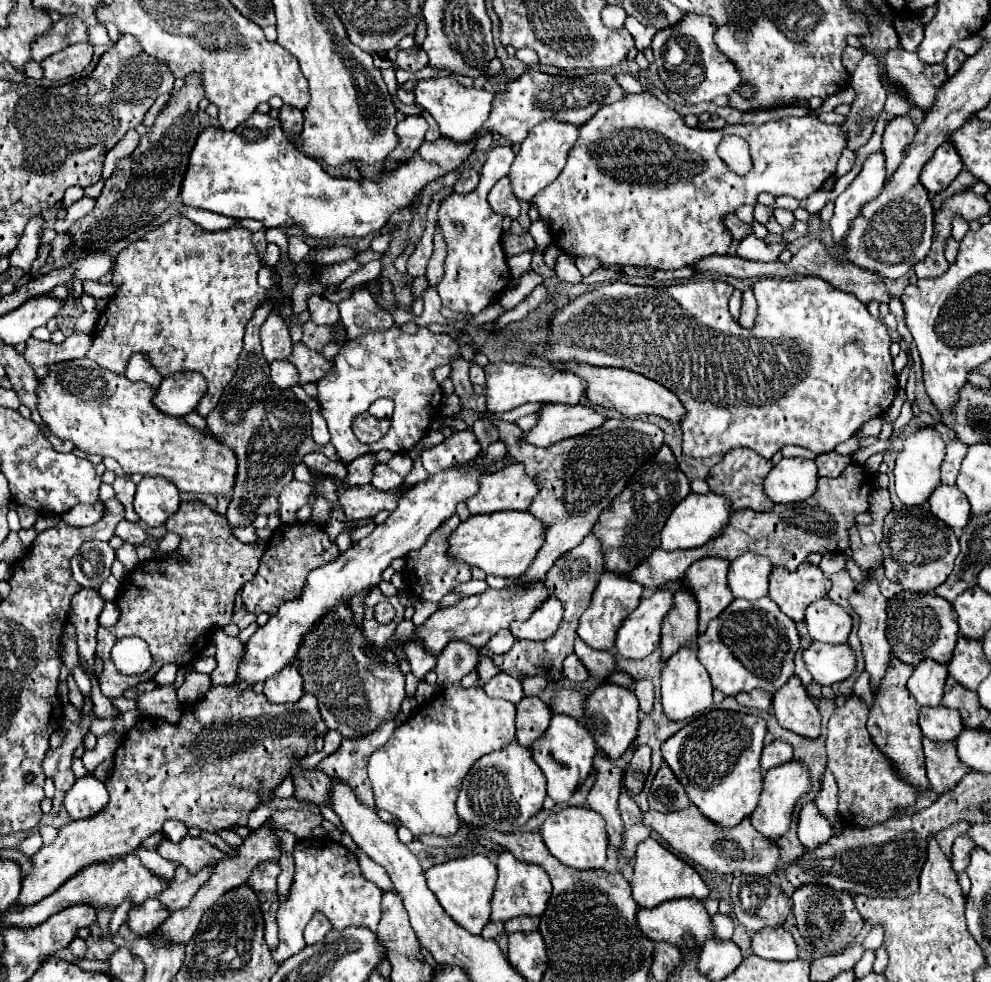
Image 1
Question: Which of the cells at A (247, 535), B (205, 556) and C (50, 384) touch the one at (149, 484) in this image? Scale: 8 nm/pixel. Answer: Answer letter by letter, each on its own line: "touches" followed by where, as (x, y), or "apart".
A: apart
B: touches (173, 514)
C: touches (165, 479)

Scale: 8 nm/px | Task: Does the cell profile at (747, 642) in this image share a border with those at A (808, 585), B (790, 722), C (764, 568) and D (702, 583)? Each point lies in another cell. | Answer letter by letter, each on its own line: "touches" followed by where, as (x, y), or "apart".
A: touches (781, 610)
B: touches (783, 684)
C: touches (749, 600)
D: touches (715, 618)

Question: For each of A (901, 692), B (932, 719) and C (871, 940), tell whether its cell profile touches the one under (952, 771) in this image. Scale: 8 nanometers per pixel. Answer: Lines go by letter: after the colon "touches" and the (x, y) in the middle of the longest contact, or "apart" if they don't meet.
A: touches (924, 763)
B: touches (937, 740)
C: apart

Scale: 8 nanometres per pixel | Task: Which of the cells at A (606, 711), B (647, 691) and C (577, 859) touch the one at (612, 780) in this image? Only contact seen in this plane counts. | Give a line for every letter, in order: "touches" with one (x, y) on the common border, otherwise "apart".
A: touches (602, 750)
B: apart
C: touches (602, 818)

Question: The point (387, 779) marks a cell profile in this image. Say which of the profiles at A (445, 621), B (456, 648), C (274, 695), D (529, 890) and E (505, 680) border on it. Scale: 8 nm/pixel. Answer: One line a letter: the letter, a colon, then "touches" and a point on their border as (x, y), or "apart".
A: apart
B: touches (450, 685)
C: apart
D: apart
E: touches (498, 697)

